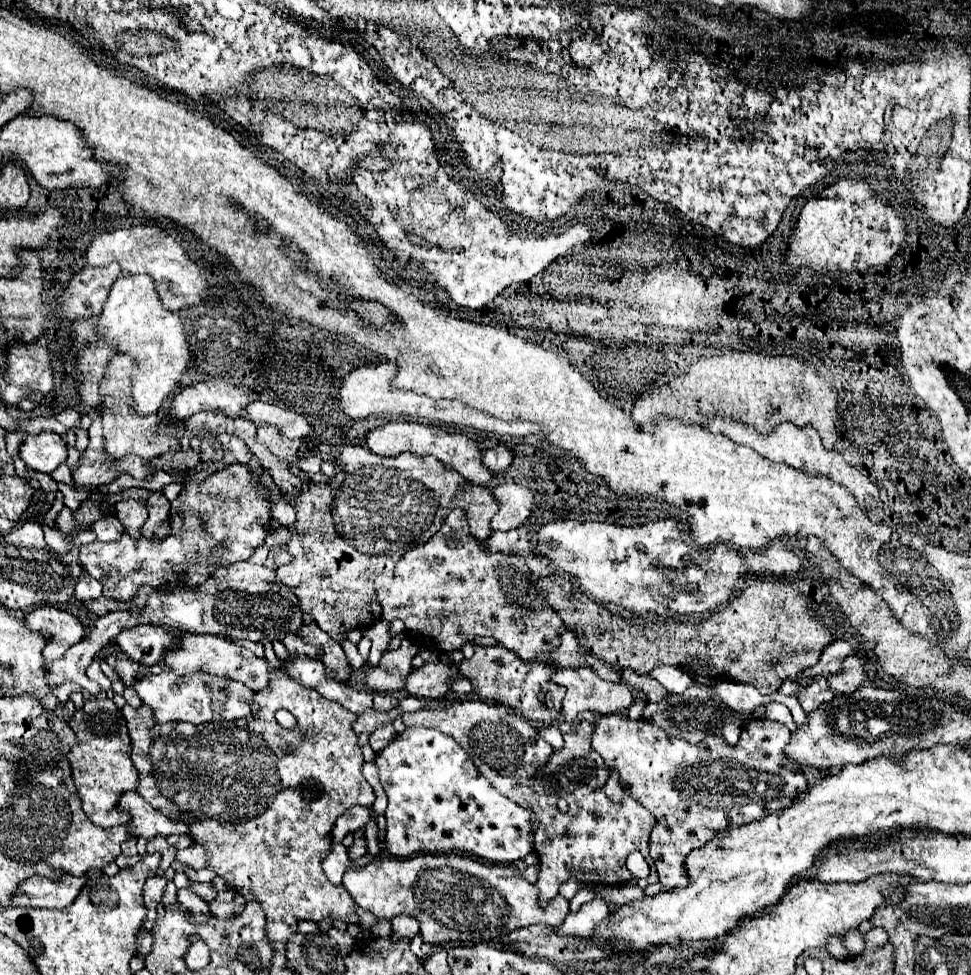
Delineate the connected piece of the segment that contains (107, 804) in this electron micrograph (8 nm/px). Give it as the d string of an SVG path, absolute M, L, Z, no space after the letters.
M84 700L84 708L76 710L68 720L70 728L78 736L78 744L70 748L68 762L72 768L72 778L82 800L86 816L102 828L112 828L116 824L126 824L130 814L120 812L116 802L122 792L136 790L138 772L130 762L130 736L126 730L126 720L112 700Z

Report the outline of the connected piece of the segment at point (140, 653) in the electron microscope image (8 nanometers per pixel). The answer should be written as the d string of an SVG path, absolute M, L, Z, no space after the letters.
M134 626L122 630L114 642L142 666L154 666L162 660L164 652L178 642L178 632L164 626Z

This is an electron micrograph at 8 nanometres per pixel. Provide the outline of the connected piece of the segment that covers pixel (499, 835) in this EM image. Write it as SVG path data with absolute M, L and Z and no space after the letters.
M406 728L398 734L388 748L376 754L380 782L388 796L386 808L386 834L384 844L392 856L410 858L414 854L432 854L432 852L472 852L478 858L488 860L490 864L512 864L532 848L532 830L534 830L534 814L530 810L520 808L518 804L510 802L506 796L498 794L482 774L472 766L470 756L466 750L448 734L430 730L430 728Z

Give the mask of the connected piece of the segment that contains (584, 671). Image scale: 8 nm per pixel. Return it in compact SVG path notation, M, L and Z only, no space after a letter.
M580 666L580 668L560 668L552 674L554 684L562 684L566 688L566 696L562 700L562 714L568 724L574 724L580 712L594 712L594 714L618 714L620 710L630 708L632 692L624 682L608 682L602 680L594 670Z

